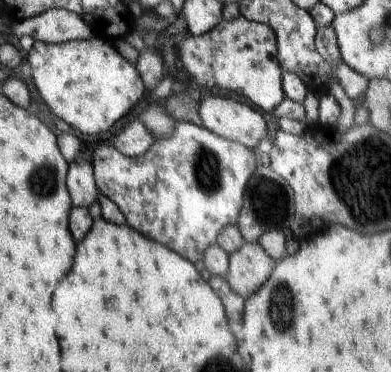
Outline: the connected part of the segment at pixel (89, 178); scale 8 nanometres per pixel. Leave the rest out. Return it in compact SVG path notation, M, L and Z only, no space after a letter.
M82 153L69 164L66 184L72 206L90 208L100 198L92 163L88 162Z

